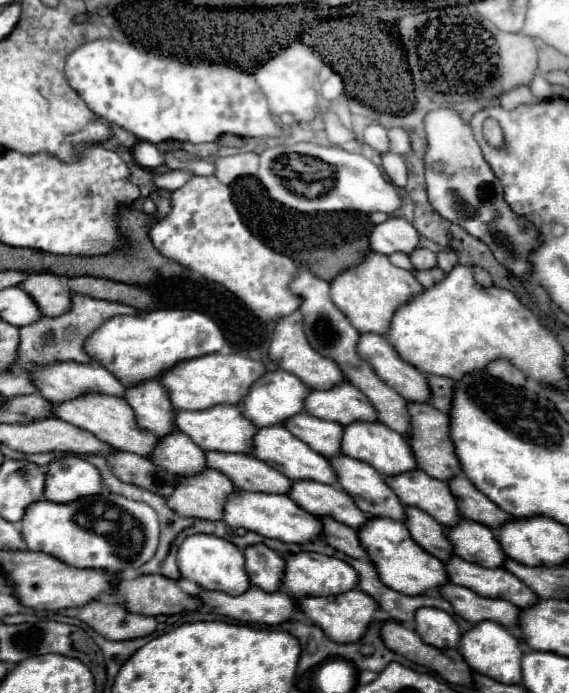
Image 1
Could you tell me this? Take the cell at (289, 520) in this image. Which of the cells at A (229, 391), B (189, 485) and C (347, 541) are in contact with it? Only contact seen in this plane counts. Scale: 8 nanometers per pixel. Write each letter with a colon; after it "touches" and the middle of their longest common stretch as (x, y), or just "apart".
A: apart
B: touches (225, 501)
C: touches (320, 529)

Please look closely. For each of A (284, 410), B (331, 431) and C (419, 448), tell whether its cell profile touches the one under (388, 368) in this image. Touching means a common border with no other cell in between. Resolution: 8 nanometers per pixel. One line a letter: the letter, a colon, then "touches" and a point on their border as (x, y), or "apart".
A: apart
B: apart
C: touches (419, 402)

